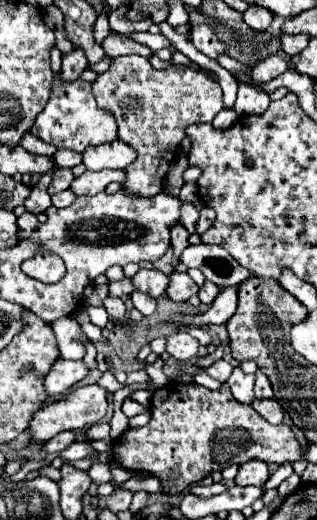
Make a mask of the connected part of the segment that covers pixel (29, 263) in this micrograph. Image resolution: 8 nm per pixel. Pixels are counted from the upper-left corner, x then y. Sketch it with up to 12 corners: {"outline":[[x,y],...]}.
{"outline":[[37,253],[21,269],[41,283],[65,275],[61,257]]}

